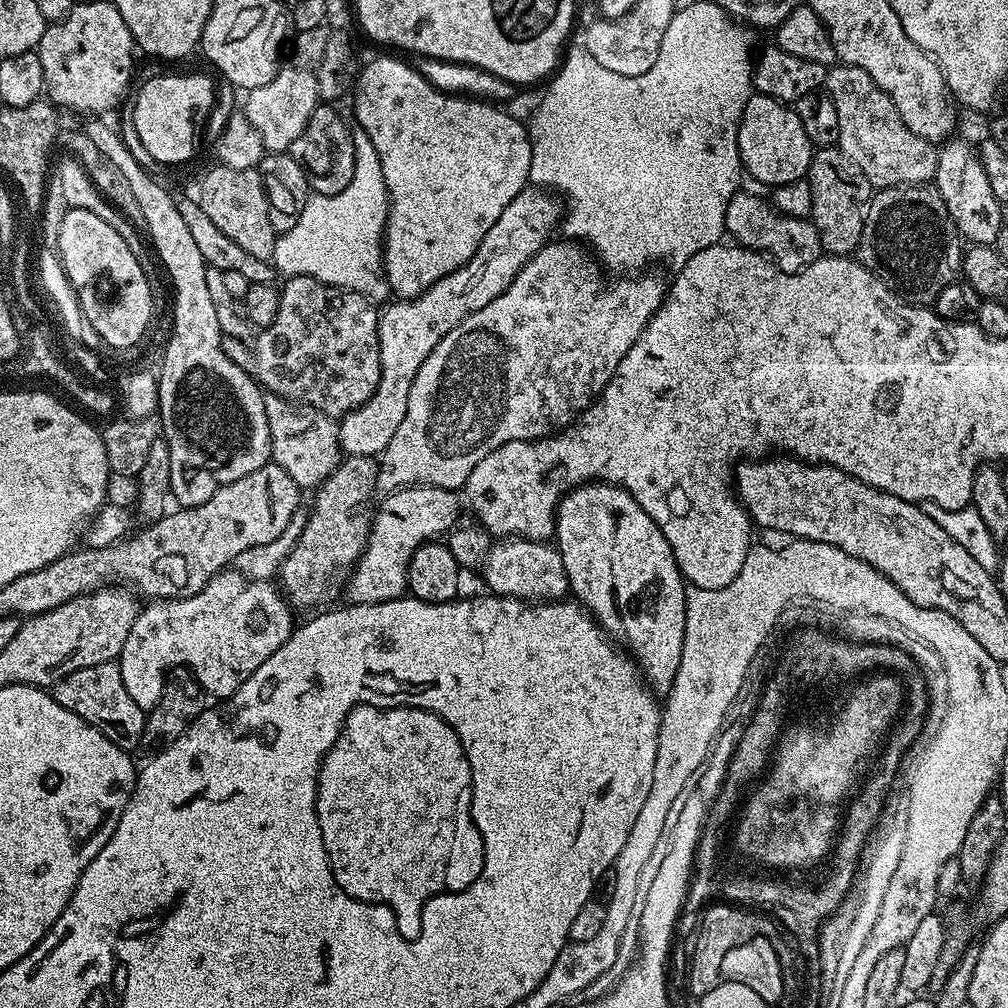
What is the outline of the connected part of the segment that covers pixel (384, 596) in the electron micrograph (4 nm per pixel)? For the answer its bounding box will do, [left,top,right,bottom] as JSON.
[346,486,456,604]

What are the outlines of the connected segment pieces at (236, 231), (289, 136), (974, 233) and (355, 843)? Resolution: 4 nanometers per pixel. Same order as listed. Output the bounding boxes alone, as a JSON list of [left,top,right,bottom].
[[198,166,277,261],[242,67,322,153],[934,139,1006,245],[316,704,484,940]]

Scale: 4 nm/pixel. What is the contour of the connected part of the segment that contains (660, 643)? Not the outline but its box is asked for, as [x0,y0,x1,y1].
[554,482,686,694]

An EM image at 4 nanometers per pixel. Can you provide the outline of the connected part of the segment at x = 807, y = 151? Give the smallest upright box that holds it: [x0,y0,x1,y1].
[738,94,814,184]

